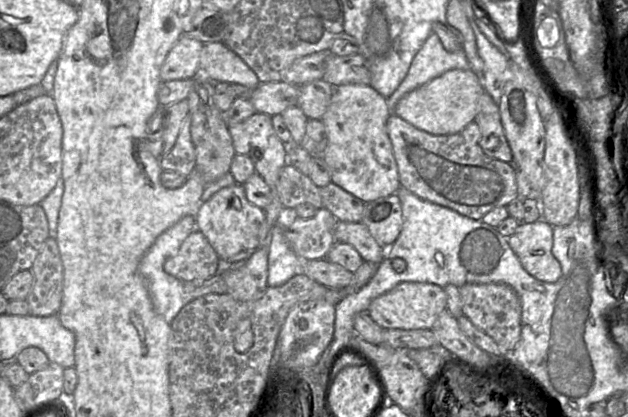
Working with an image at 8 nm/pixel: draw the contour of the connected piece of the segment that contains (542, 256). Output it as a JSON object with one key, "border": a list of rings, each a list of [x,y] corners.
{"border":[[[545,220],[520,223],[508,243],[530,275],[548,283],[559,280],[562,269],[552,254],[553,226]]]}

